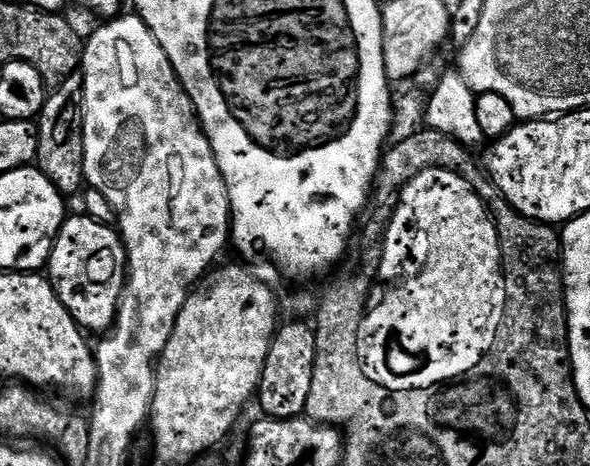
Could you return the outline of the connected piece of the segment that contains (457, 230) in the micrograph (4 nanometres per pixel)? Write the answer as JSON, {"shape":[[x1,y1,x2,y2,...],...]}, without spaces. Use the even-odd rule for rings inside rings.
{"shape":[[435,166,430,170,419,172,405,185,397,204,398,206,395,206,392,211,392,217,388,220,384,243,379,250,381,251,381,274,385,278,393,278,393,283,386,288,385,295,376,303,377,314,373,314,373,318,377,318,377,346,369,346,369,358,365,358,365,366,369,366,369,374,373,374,373,378,377,378,377,382,385,382,385,386,429,386,429,382,441,382,441,378,453,378,453,374,461,374,461,370,469,370,469,366,473,366,473,362,477,362,477,358,481,358,481,350,485,350,485,346,489,346,489,342,493,342,493,330,497,330,497,322,501,322,501,302,505,302,505,290,501,290,502,284,505,283,505,276,501,269,501,245,497,235,497,223,493,221,485,201,471,188,471,184,467,184,467,180,463,180,463,176,459,176,455,170,441,170]]}

